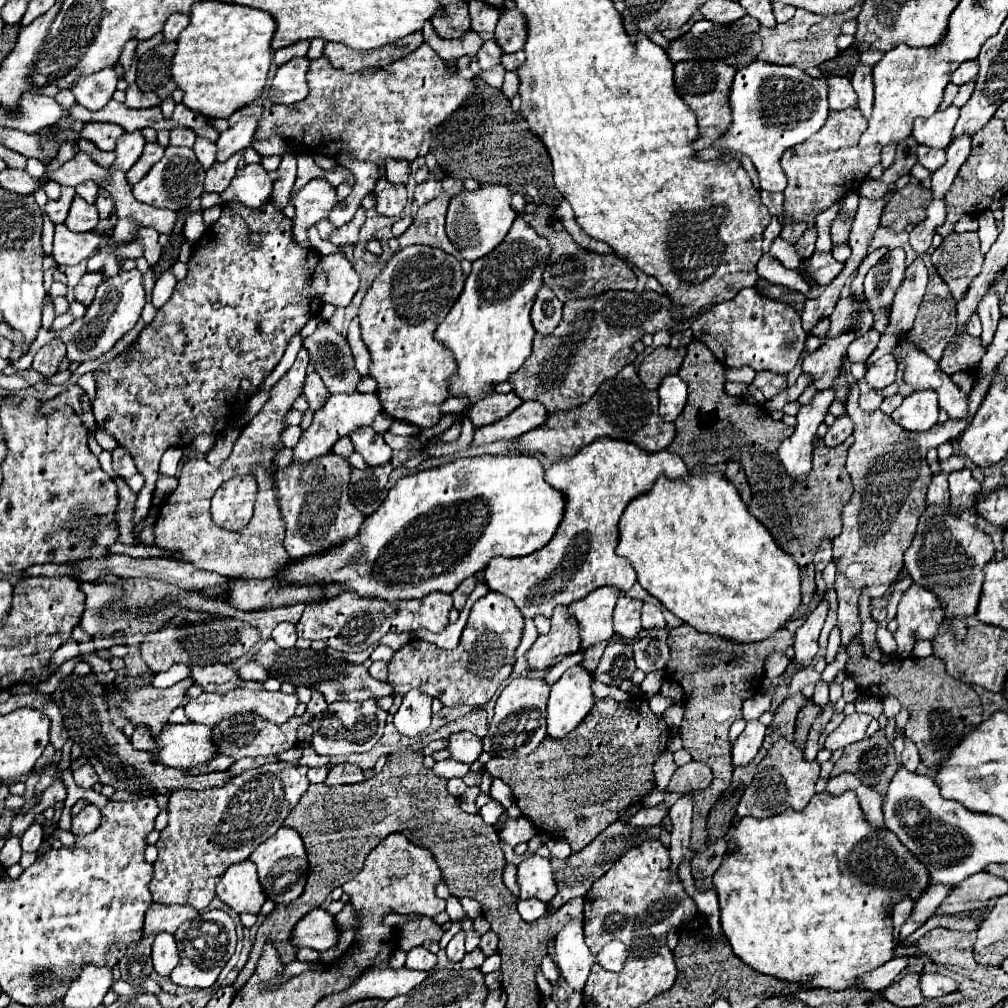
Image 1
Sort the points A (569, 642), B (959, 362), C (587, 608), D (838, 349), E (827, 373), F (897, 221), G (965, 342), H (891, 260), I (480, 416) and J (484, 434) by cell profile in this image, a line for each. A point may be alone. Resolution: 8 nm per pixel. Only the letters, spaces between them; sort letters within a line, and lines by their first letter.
A
B G
C
D E
F
H
I
J

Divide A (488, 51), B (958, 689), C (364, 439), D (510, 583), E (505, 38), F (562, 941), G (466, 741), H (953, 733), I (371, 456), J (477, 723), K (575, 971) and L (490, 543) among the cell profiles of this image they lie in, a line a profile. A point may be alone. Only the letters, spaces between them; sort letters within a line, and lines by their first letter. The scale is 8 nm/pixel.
A
B H
C I
D
E
F K
G
J
L

